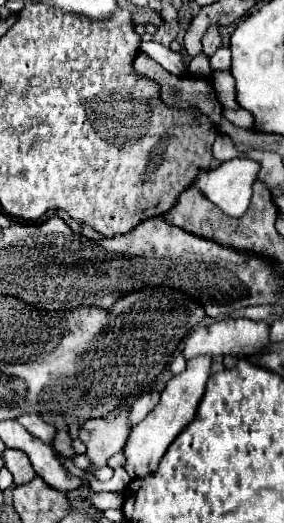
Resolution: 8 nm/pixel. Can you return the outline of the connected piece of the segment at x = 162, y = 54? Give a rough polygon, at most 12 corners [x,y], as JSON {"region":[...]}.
{"region":[[149,41],[141,49],[167,71],[183,75],[179,53]]}

